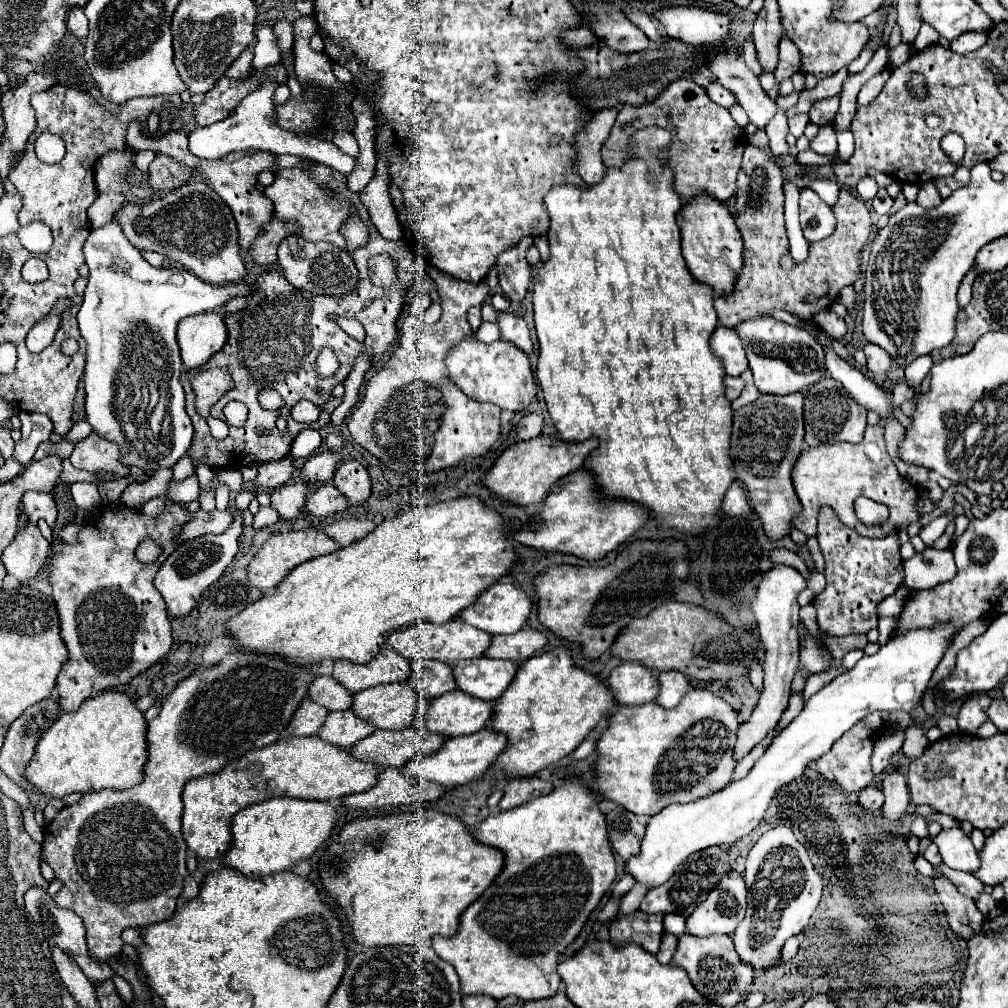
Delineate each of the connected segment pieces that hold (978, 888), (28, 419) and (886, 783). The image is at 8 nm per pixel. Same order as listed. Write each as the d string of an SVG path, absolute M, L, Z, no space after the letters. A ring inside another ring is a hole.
M945 864L935 866L935 870L943 872L947 878L951 878L951 882L959 888L959 892L961 892L963 896L969 896L973 902L979 900L979 894L983 892L983 884L981 884L973 874L965 874L965 872L951 870L951 868L947 868Z
M21 411L18 415L21 421L21 442L15 444L13 458L19 460L23 466L27 466L33 460L33 454L41 442L47 442L53 432L53 422L49 416L41 413Z
M893 770L883 772L883 794L885 794L885 804L881 806L881 814L887 820L897 822L909 806L909 790L901 772Z

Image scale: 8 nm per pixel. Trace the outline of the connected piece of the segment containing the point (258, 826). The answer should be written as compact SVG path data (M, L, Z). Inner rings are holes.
M271 798L261 804L243 808L231 820L231 848L221 858L223 866L241 872L247 878L263 878L291 870L301 860L309 858L331 834L337 810L327 802L297 800L297 798Z

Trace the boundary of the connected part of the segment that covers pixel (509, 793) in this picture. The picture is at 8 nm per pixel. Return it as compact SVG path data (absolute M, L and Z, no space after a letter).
M515 778L507 782L505 796L499 802L499 810L517 808L519 804L525 804L527 800L533 800L535 796L549 794L553 790L551 782L539 780L539 778Z

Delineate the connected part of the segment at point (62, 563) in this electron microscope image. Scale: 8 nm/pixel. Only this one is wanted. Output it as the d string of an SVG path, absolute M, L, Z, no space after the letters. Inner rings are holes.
M167 504L165 510L151 518L145 516L139 508L127 506L99 506L91 516L89 524L85 524L79 532L79 540L75 544L59 544L57 552L53 552L45 564L47 580L53 586L53 600L59 612L59 628L61 638L67 646L69 658L63 664L57 676L57 690L59 690L59 704L65 712L77 710L89 696L99 694L101 690L111 690L115 686L127 684L137 674L145 672L151 664L161 660L173 640L171 640L171 622L167 616L165 600L159 596L159 590L153 584L155 572L175 552L179 540L173 540L181 532L181 524L191 520L193 512L189 512L183 504ZM151 536L161 548L163 554L153 564L141 564L135 558L135 548L139 542Z

